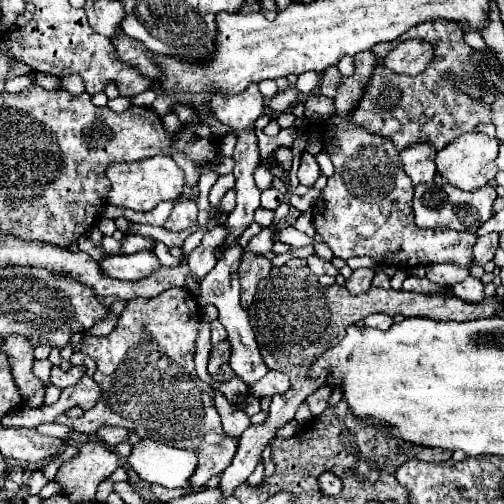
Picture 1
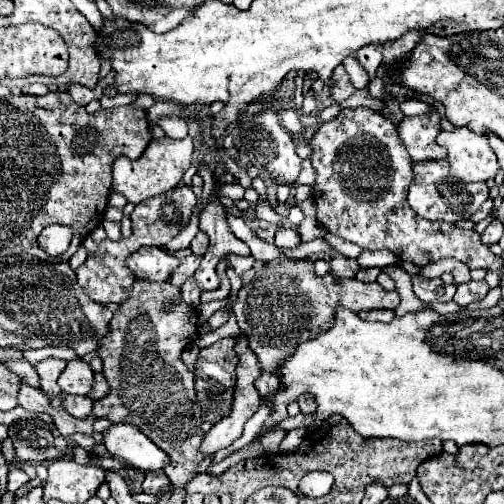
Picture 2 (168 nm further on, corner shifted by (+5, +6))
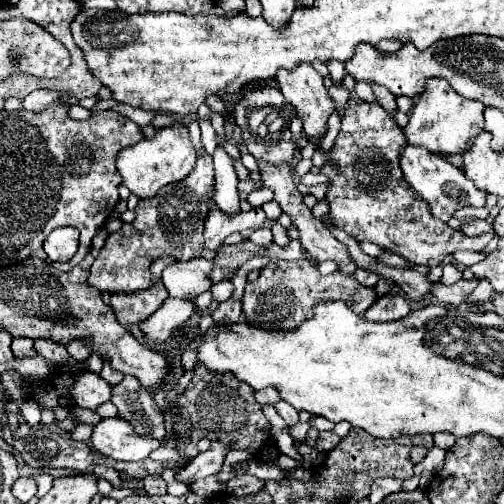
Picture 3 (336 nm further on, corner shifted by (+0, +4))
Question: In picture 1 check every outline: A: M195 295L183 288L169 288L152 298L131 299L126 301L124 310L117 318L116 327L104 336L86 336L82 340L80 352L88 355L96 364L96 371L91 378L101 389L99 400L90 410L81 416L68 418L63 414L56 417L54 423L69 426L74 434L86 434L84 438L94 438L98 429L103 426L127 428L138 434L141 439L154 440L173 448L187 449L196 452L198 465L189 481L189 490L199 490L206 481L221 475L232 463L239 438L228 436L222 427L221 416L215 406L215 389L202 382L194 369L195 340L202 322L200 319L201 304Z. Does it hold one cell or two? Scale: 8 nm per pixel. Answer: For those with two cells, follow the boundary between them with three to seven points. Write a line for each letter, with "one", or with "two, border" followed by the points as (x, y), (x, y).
A: one

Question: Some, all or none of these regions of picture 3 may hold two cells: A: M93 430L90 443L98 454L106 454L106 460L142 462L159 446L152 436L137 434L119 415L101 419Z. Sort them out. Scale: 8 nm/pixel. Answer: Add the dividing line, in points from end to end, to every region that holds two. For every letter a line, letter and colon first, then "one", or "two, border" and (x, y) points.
A: one

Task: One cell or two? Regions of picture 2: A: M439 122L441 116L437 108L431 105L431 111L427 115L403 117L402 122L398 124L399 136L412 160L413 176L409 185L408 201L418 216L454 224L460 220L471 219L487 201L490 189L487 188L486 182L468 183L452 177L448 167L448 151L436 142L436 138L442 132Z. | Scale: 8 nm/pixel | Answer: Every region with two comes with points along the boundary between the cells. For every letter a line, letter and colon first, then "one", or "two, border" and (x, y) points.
A: two, border (446, 159), (419, 160), (412, 163)

